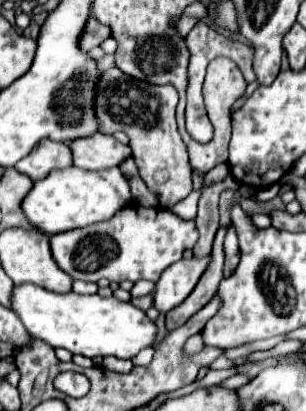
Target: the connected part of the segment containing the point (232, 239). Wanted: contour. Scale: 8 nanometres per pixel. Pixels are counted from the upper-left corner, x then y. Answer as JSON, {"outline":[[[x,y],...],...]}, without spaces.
{"outline":[[[229,225],[229,233],[225,237],[225,277],[229,277],[239,263],[239,247],[237,247],[237,235],[233,225]]]}

